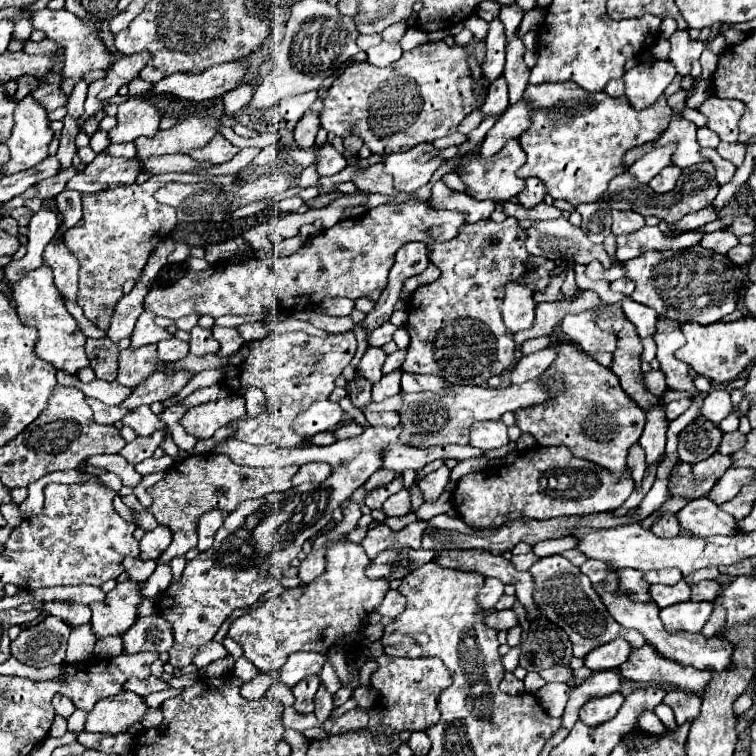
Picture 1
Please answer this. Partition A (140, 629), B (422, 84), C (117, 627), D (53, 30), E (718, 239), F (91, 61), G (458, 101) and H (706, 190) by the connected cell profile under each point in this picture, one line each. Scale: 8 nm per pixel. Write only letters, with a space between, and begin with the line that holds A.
A
B G
C
D F
E
H

